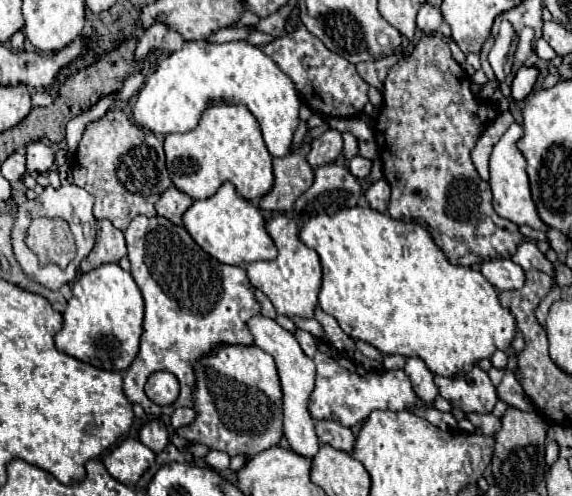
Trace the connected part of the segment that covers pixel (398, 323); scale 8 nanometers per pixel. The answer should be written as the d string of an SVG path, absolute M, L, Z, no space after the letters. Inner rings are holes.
M345 208L333 216L311 218L301 234L301 242L313 248L323 266L319 308L331 314L345 334L369 342L383 354L419 356L433 374L461 376L495 350L507 350L515 338L513 314L501 306L497 290L477 268L455 266L447 260L433 236L417 222L403 222L371 208Z

